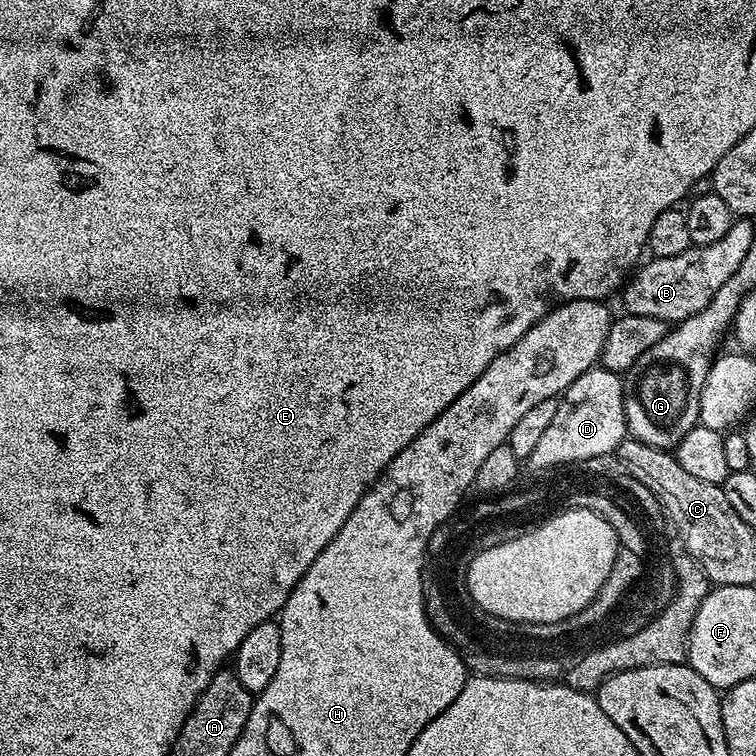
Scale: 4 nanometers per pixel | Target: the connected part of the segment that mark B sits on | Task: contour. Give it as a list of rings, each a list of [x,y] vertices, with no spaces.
[[[740,218],[732,223],[726,238],[718,238],[718,242],[709,244],[697,244],[691,246],[684,253],[675,254],[673,257],[648,258],[643,261],[631,273],[630,279],[623,285],[624,308],[623,311],[630,316],[641,316],[642,318],[658,318],[665,322],[679,322],[690,318],[702,311],[714,298],[714,294],[742,266],[742,258],[750,250],[750,242],[754,239],[752,232],[753,221],[748,218]]]

